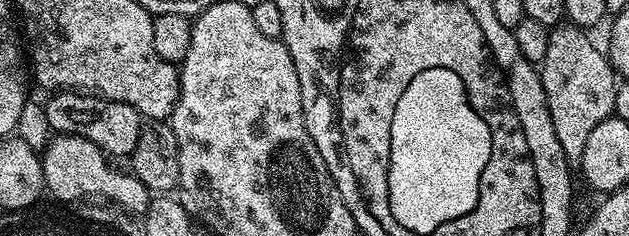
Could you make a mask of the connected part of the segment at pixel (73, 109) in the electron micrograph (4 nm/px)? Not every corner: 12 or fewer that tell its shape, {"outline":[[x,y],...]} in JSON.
{"outline":[[92,92],[52,95],[53,132],[106,155],[132,154],[143,125],[131,104]]}

